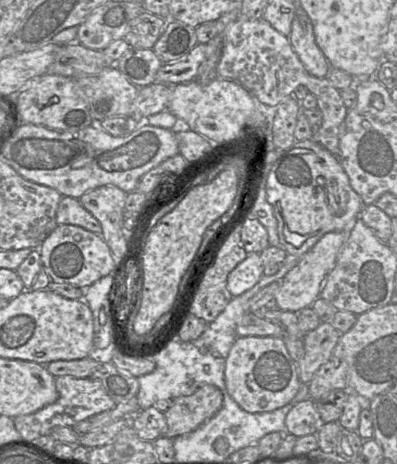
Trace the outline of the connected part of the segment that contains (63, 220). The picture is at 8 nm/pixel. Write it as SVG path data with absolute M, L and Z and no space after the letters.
M63 196L57 212L57 225L77 225L98 235L102 235L102 226L77 198Z

